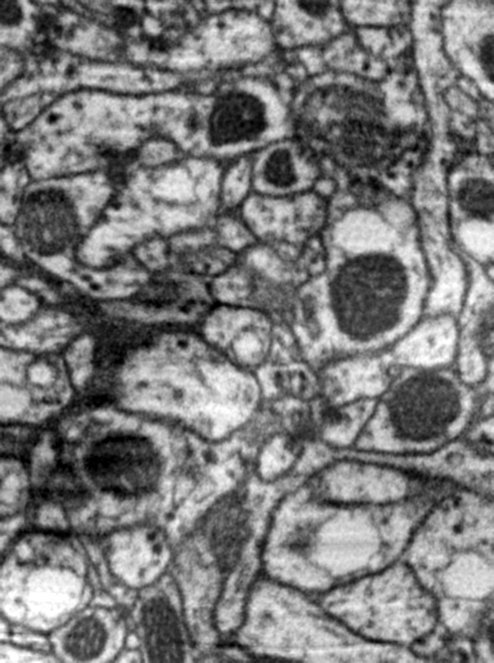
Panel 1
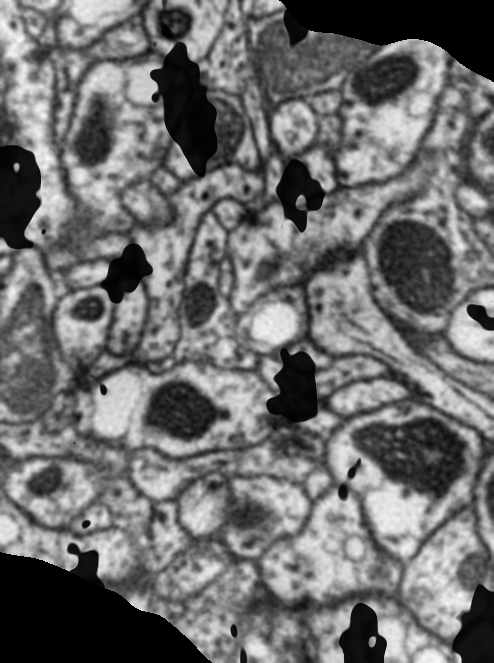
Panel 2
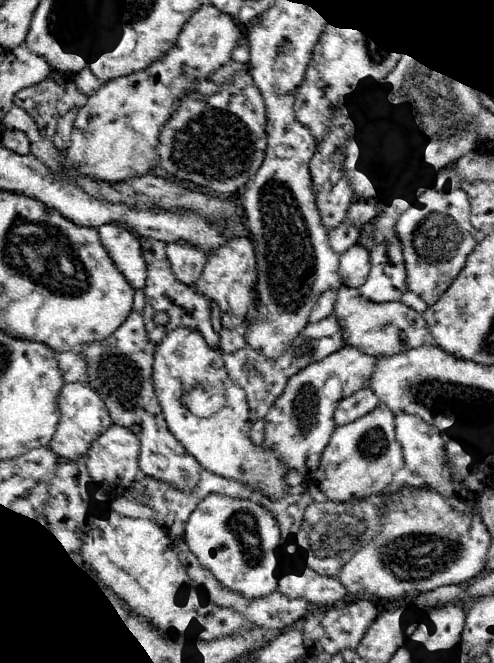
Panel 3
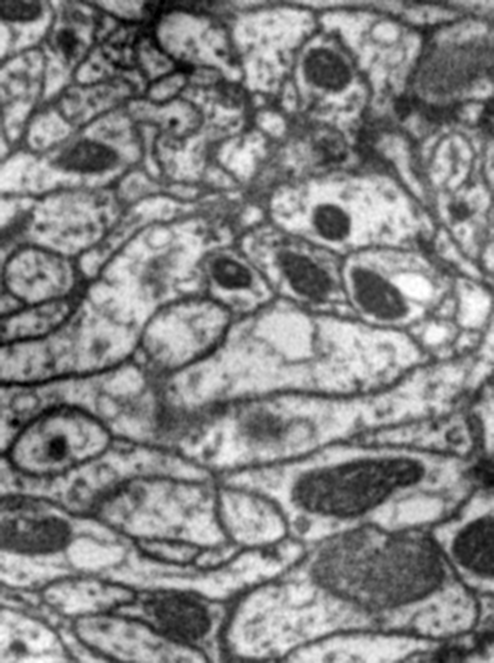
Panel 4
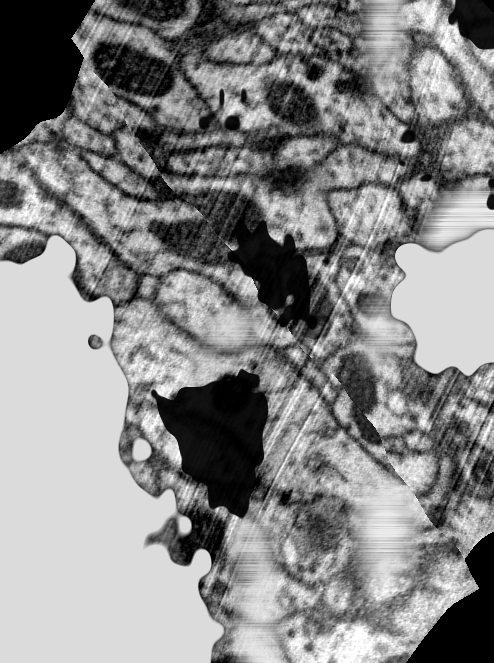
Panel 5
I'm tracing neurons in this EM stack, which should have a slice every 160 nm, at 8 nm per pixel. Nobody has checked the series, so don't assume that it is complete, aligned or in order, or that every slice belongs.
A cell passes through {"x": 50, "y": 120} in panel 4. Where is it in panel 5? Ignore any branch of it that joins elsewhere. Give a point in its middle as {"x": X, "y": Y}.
{"x": 239, "y": 46}

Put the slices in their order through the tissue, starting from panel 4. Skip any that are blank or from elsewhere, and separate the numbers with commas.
4, 5, 1, 2, 3

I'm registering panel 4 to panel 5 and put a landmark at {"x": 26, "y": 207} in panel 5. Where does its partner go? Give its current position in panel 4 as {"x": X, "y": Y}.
{"x": 3, "y": 422}

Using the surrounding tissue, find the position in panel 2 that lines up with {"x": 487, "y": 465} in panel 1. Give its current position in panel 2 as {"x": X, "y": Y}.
{"x": 278, "y": 611}

